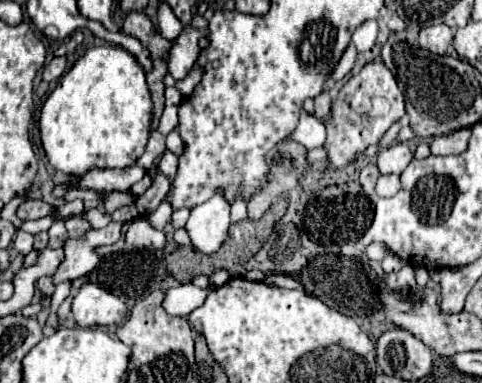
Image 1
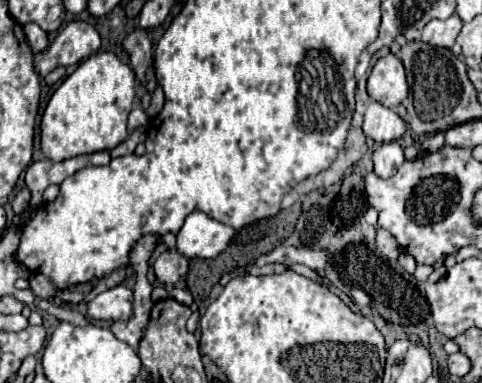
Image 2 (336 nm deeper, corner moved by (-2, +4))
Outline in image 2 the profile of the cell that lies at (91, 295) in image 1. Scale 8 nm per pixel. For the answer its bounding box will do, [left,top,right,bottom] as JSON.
[88,285,132,321]

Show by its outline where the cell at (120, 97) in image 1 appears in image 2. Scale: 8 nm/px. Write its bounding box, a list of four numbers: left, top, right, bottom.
[40,53,136,161]

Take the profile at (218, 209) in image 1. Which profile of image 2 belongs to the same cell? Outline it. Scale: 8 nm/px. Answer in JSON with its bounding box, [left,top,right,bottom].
[176,211,234,259]

